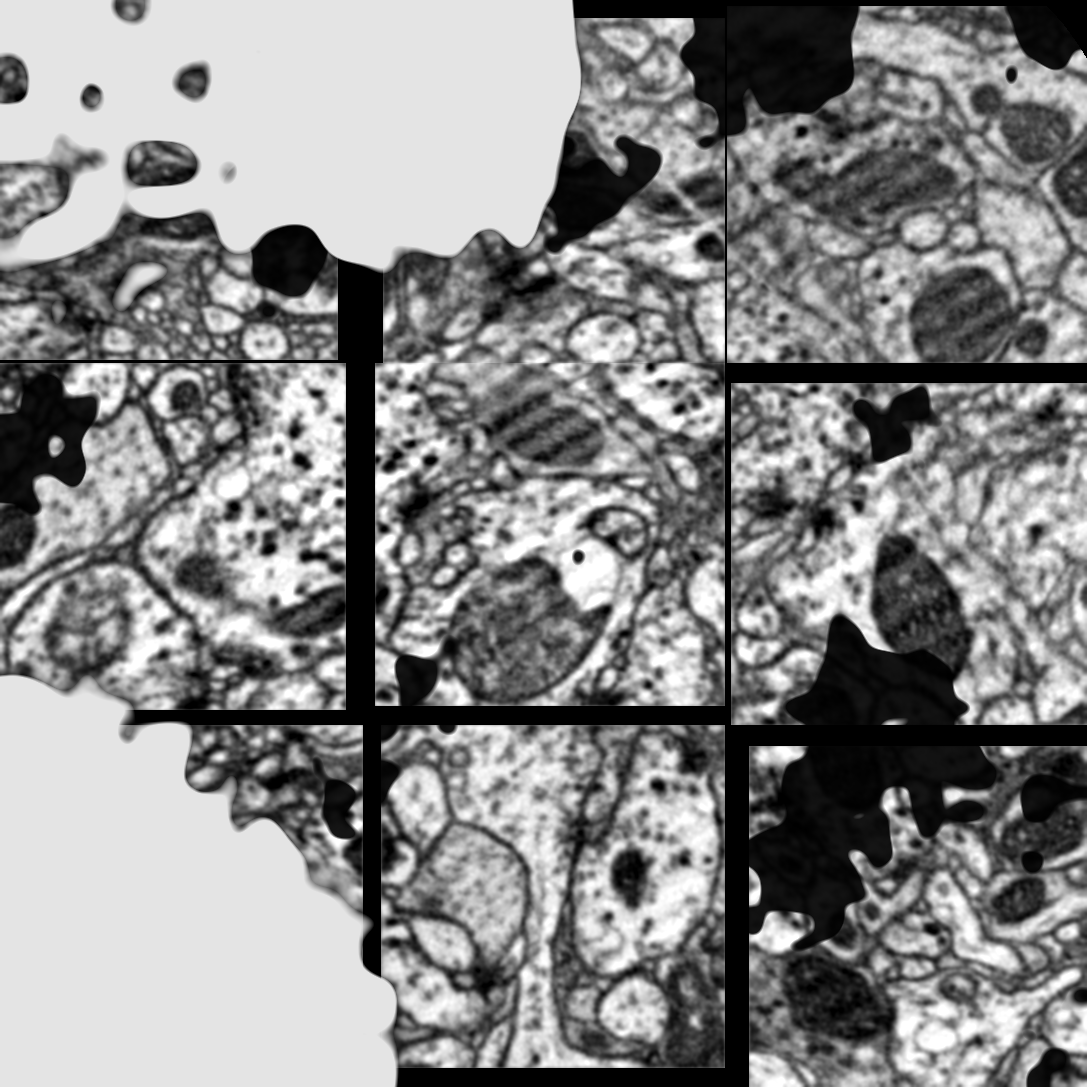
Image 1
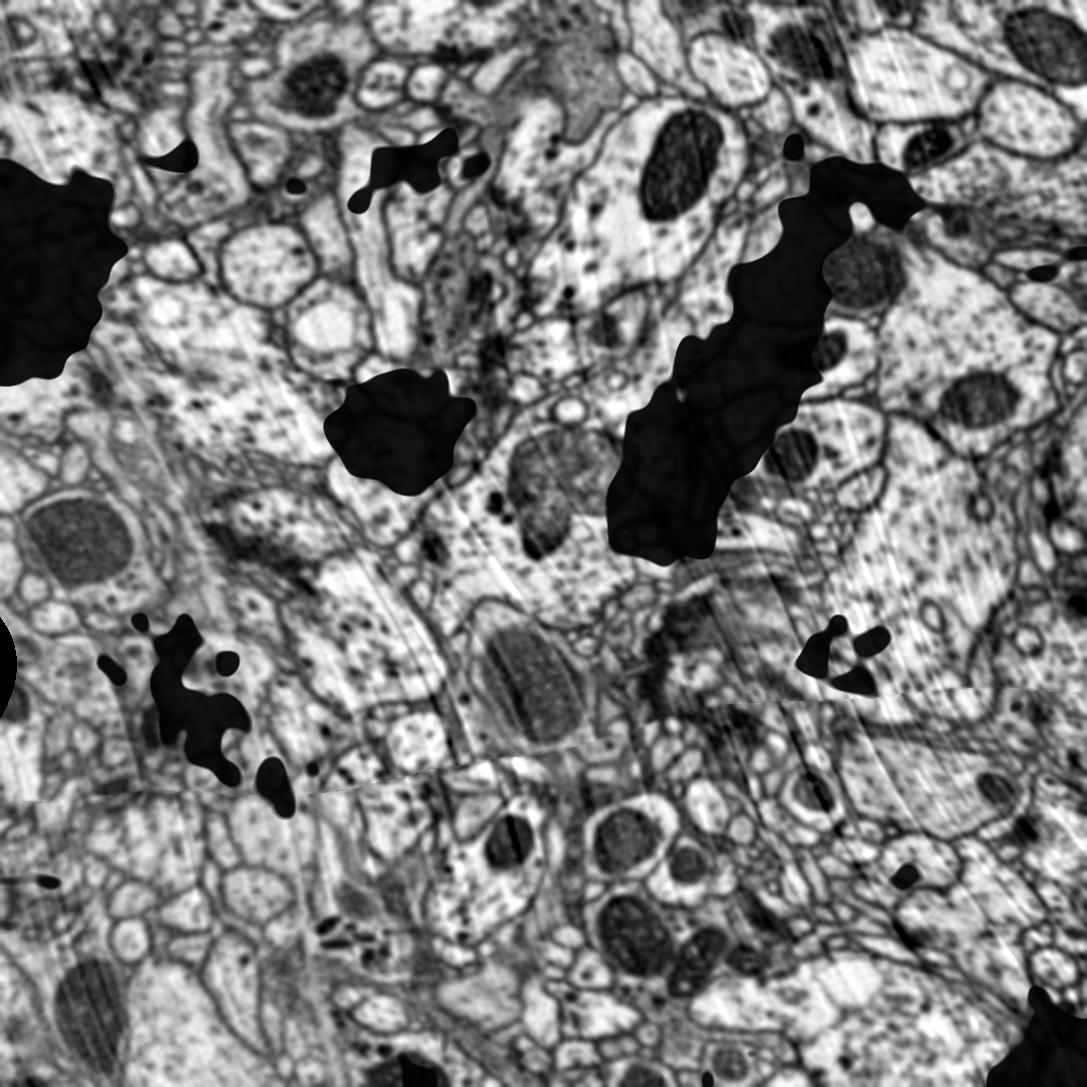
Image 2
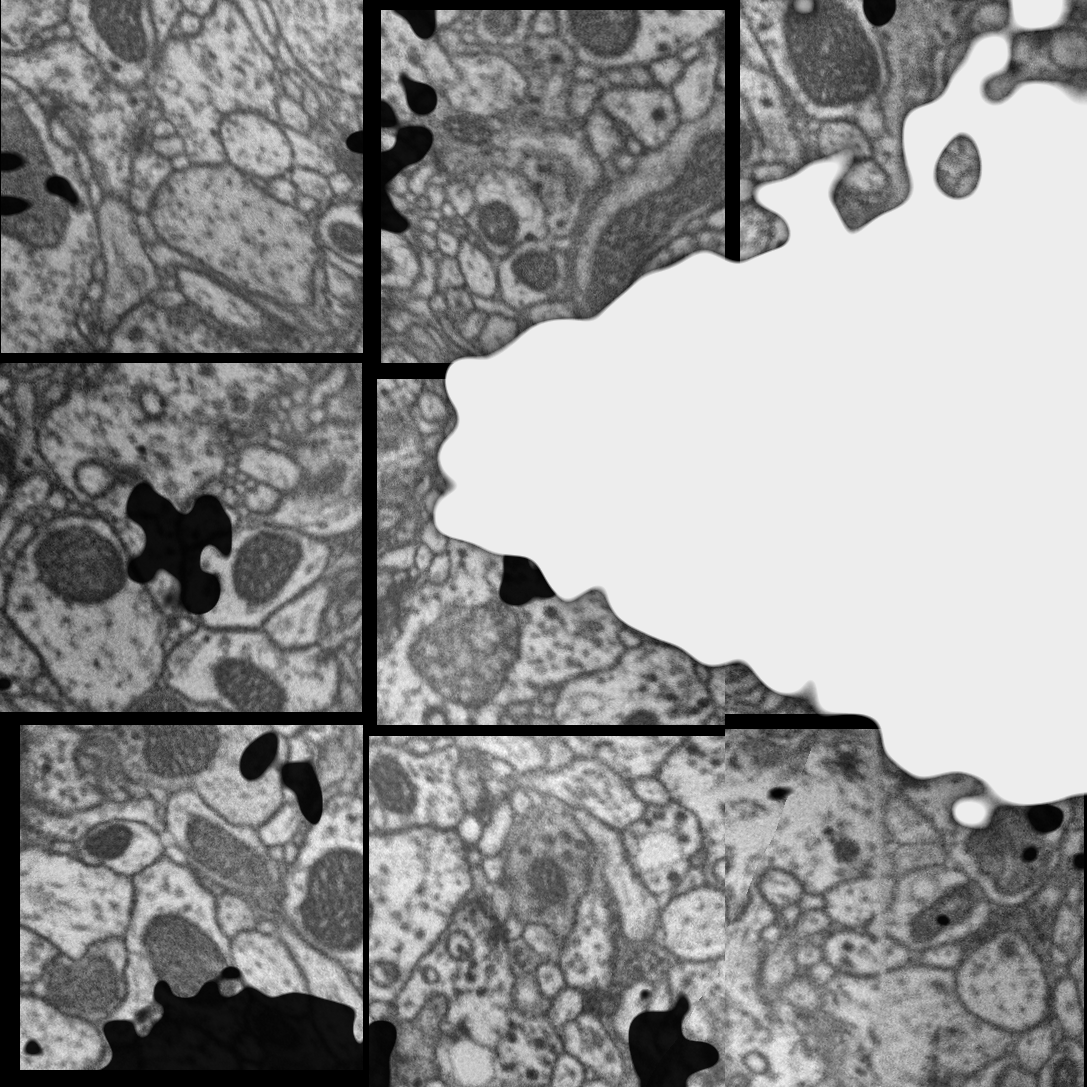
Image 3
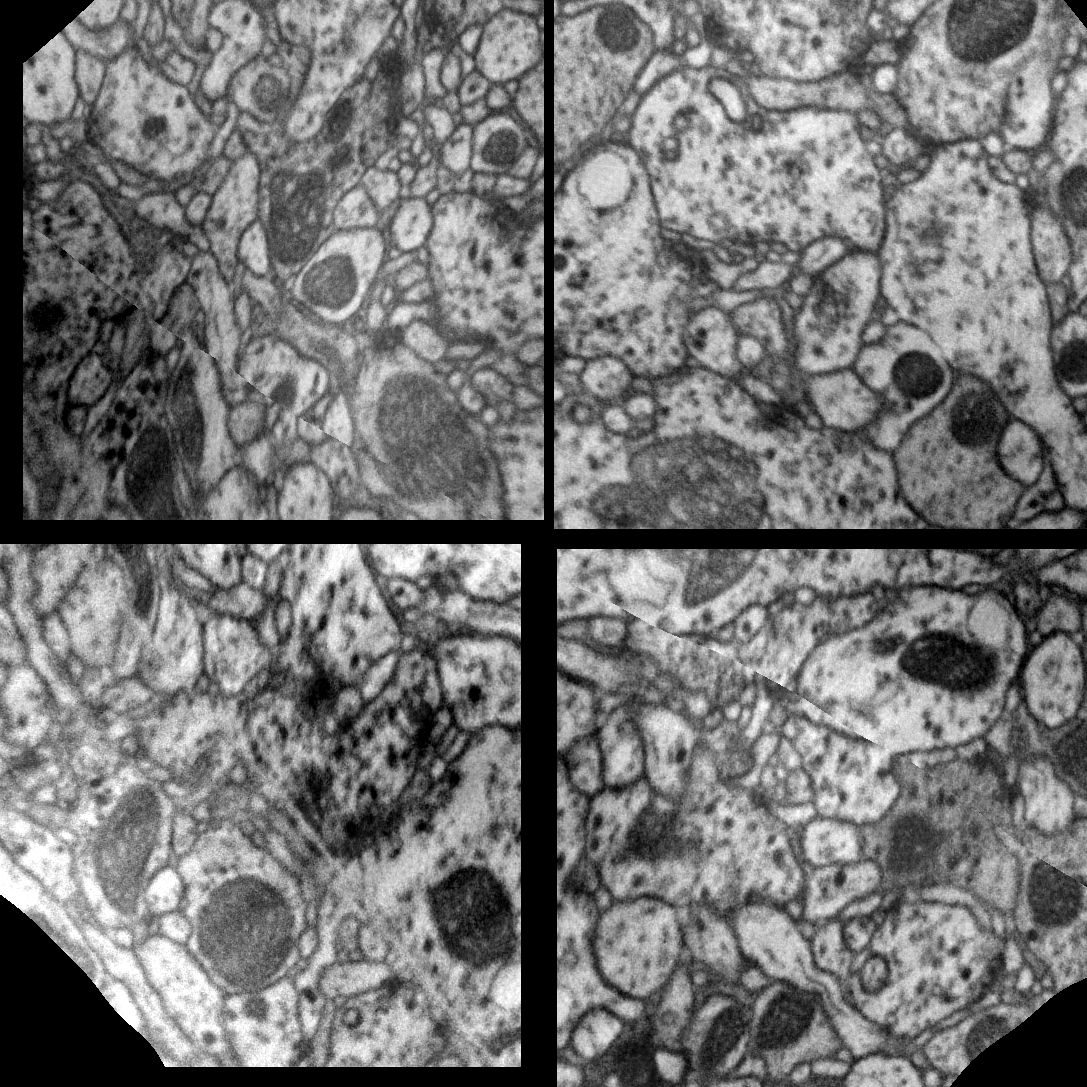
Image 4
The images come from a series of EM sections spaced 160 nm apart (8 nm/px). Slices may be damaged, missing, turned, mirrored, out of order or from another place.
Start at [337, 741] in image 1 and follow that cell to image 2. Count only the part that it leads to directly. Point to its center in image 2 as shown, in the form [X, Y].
[794, 510]

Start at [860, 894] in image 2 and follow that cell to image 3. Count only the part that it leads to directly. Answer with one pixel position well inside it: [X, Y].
[293, 115]

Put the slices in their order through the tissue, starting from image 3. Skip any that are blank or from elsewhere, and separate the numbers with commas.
3, 2, 4, 1

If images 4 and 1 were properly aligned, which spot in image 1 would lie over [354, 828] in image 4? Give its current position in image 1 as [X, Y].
[852, 449]

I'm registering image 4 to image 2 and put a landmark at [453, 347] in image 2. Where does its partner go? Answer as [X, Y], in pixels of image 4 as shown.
[702, 723]

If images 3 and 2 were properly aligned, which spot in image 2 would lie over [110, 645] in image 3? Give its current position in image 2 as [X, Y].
[947, 340]

